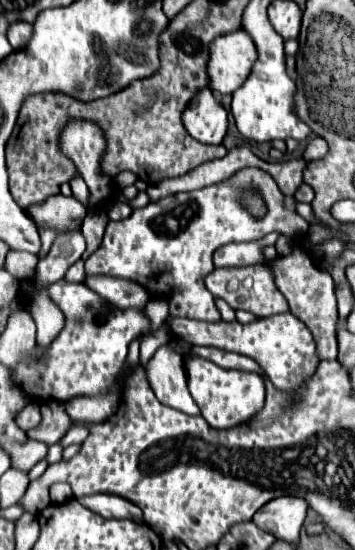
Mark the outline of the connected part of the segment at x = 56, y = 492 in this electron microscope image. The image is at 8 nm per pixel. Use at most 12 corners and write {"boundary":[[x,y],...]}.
{"boundary":[[66,482],[50,486],[50,498],[56,504],[72,498]]}

